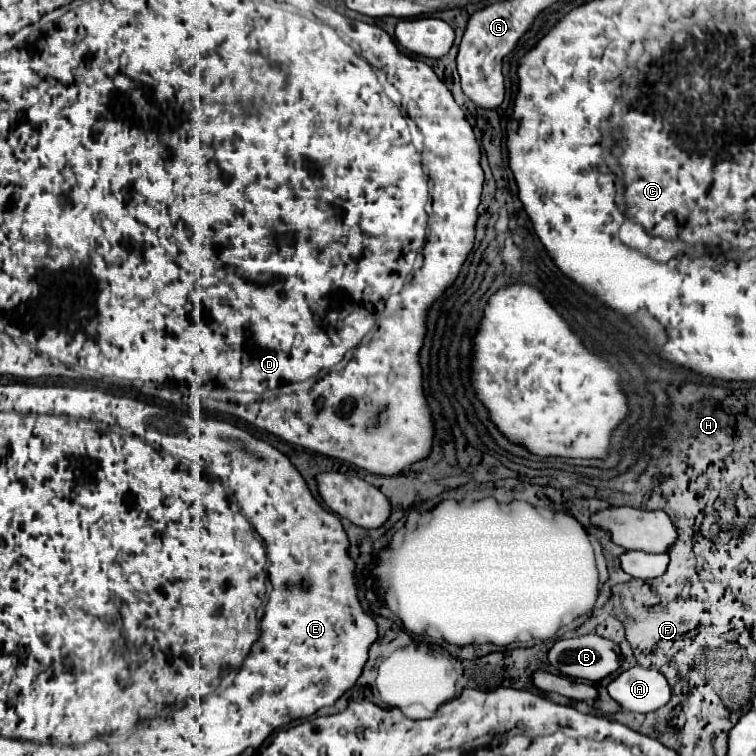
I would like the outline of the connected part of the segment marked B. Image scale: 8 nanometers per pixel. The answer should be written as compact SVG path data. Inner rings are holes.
M591 633L557 641L549 651L549 663L567 677L601 681L621 667L623 655L617 643Z

